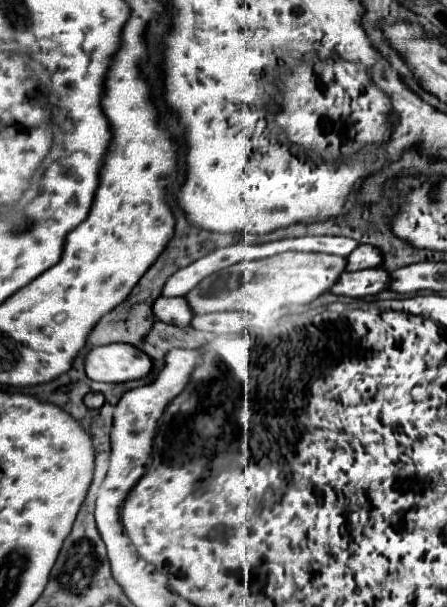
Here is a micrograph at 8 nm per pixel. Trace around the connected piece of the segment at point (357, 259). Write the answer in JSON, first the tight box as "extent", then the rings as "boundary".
{"extent":[347,245,383,271],"boundary":[[[359,245],[349,257],[347,271],[379,267],[381,263],[383,263],[383,257],[379,257],[379,249],[371,249],[371,245]]]}

